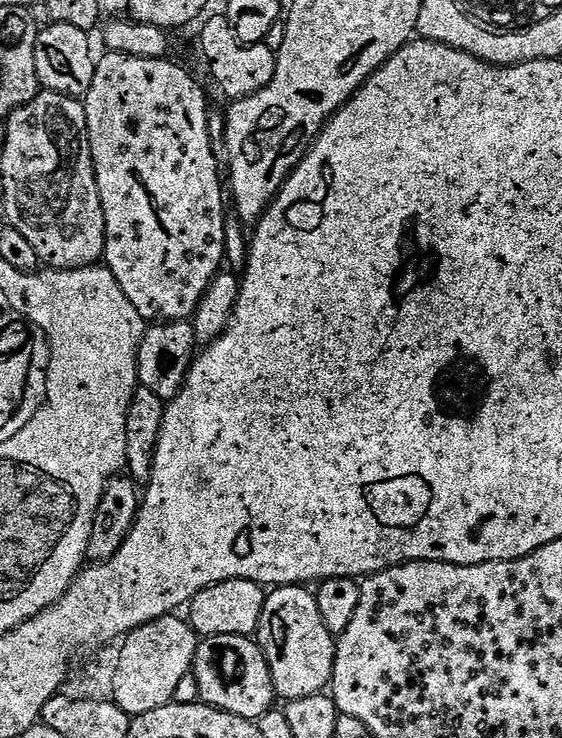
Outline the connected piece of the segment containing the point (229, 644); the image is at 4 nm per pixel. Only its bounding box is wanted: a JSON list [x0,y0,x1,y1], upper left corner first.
[194,636,277,722]

